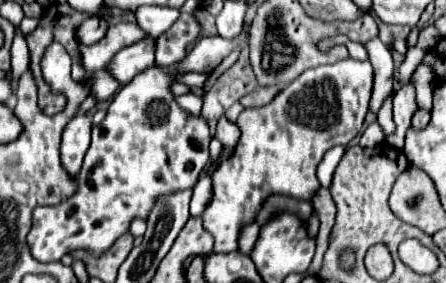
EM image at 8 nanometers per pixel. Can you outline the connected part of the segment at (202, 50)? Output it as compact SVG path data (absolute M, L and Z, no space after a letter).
M244 24L234 40L204 36L182 62L170 68L150 66L142 76L136 76L130 84L122 86L114 96L104 122L92 126L92 144L80 168L78 192L56 206L40 206L32 212L32 228L26 242L36 260L54 262L76 248L88 248L94 254L102 254L118 236L128 232L132 218L148 216L150 206L154 206L158 196L196 184L198 174L208 164L208 144L212 136L204 118L188 116L174 102L174 96L168 90L172 84L170 72L214 70L246 40L248 30L250 26Z

